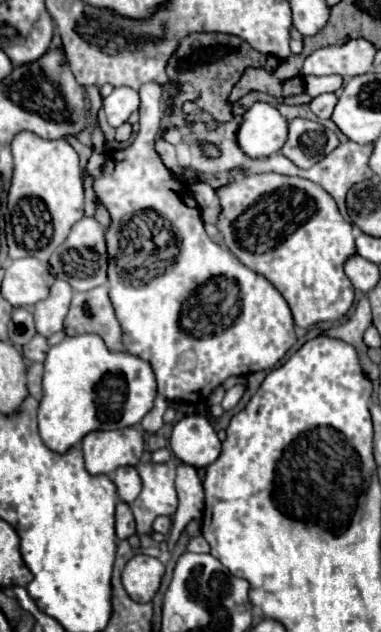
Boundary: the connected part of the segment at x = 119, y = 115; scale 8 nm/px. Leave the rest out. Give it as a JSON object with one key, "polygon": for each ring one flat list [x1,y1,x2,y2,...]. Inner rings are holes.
{"polygon":[[116,87,106,99,104,99,104,111,108,117,108,123,112,127,120,127,128,121,130,113,136,111,140,105,138,91,130,87]]}

